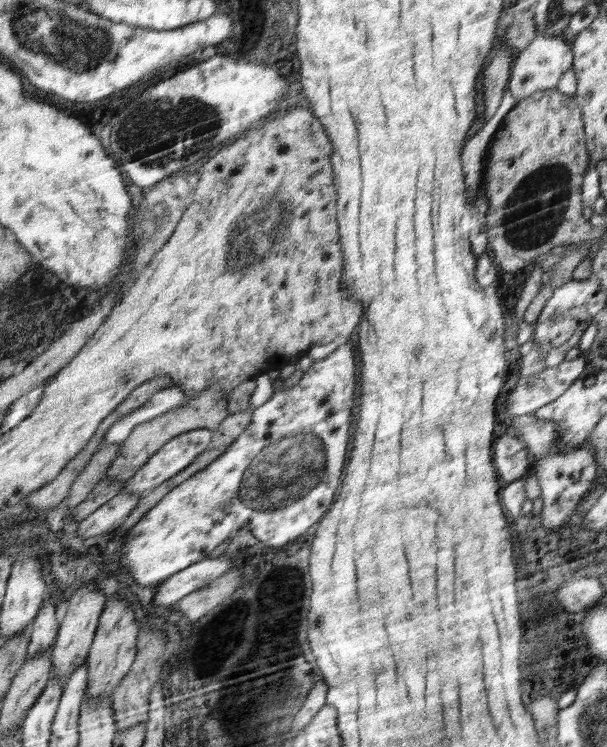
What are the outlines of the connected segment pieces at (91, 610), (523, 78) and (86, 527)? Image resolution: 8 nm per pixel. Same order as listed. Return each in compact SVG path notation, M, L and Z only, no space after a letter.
M93 582L83 584L73 595L69 601L67 613L60 624L56 641L51 648L51 656L53 668L52 676L63 680L65 685L75 671L85 664L88 659L90 647L93 646L94 636L100 626L100 618L102 611L105 610L107 598L101 590L95 588Z
M537 36L531 44L528 44L522 52L518 53L514 67L510 74L508 88L512 96L517 100L517 105L521 100L532 96L536 91L544 91L558 85L562 74L570 70L573 64L571 46L559 37L545 38Z
M134 493L118 494L100 506L100 509L92 512L85 520L82 520L78 524L76 534L80 538L90 539L116 527L124 518L128 517L128 514L131 514L141 500L142 497L134 495Z

